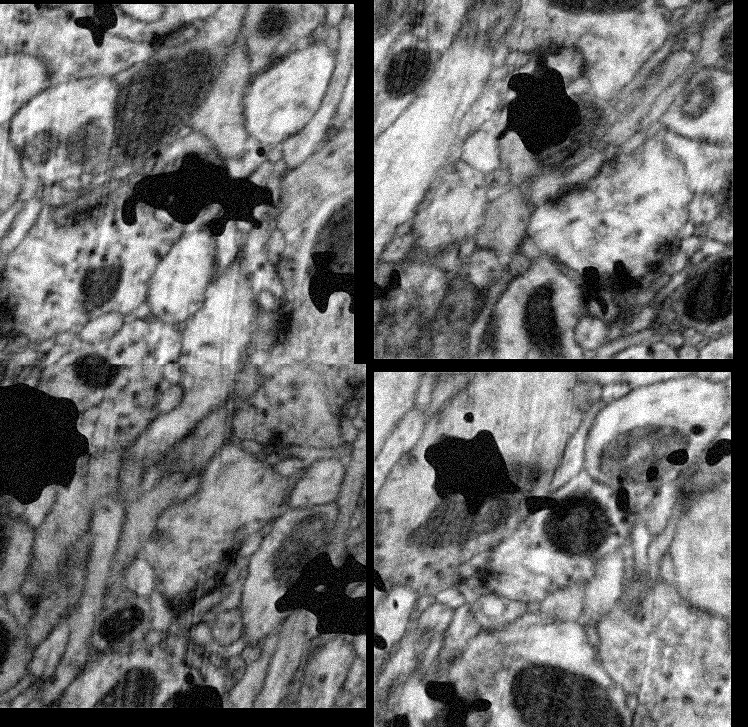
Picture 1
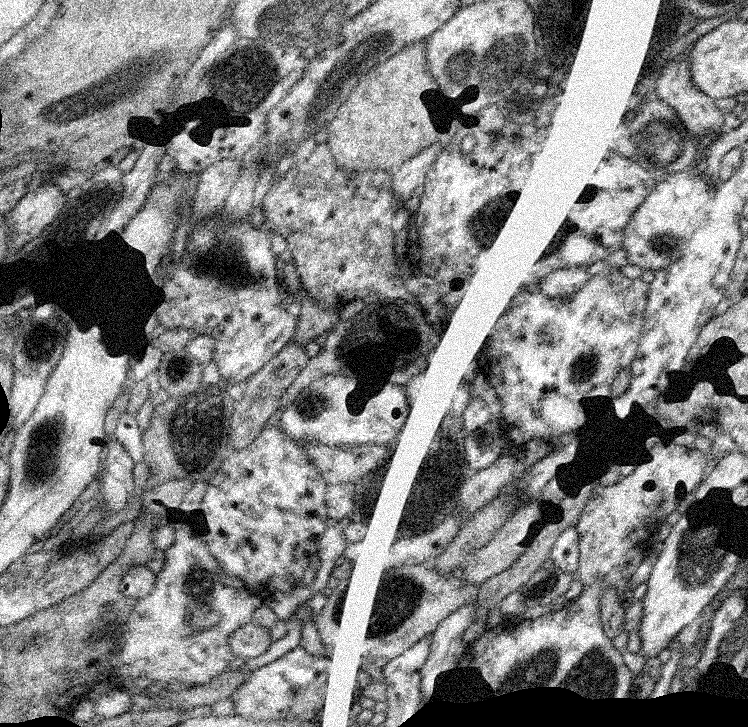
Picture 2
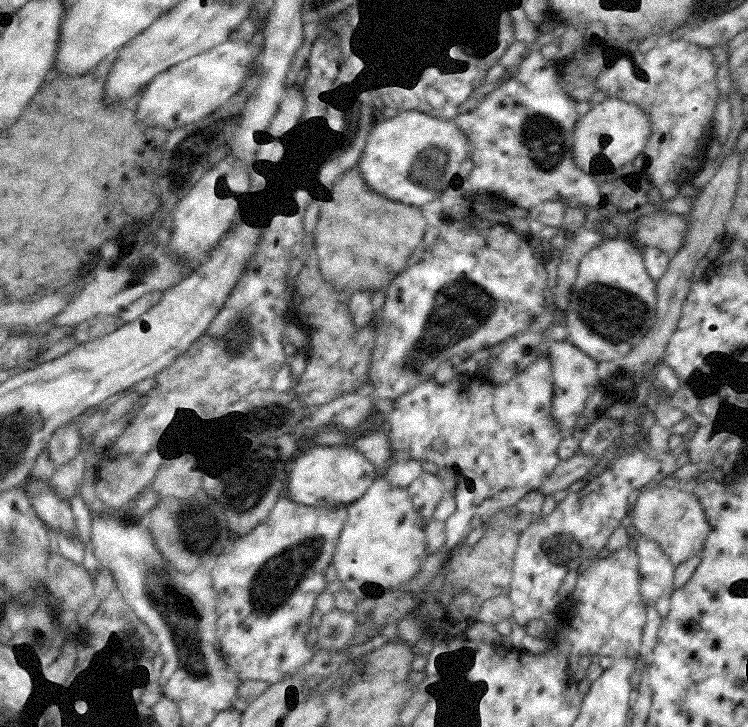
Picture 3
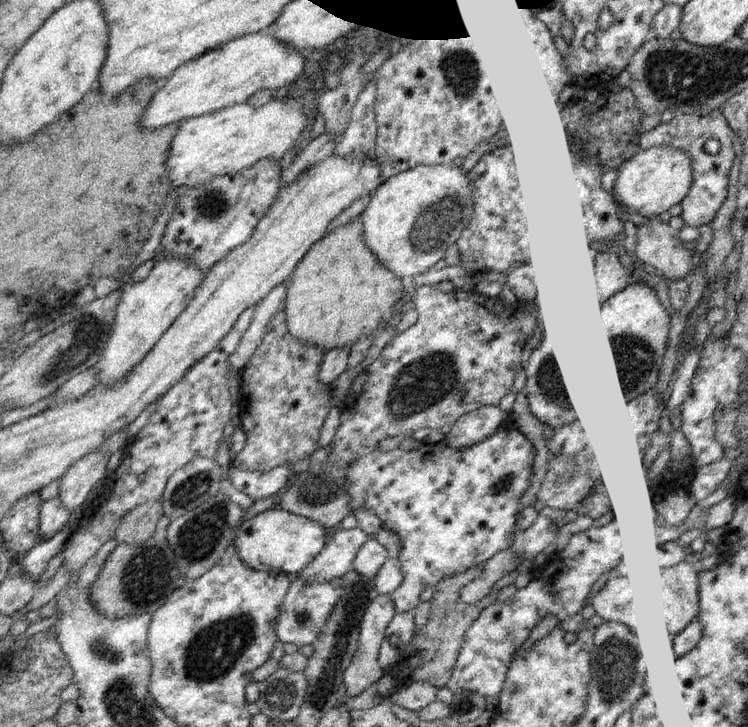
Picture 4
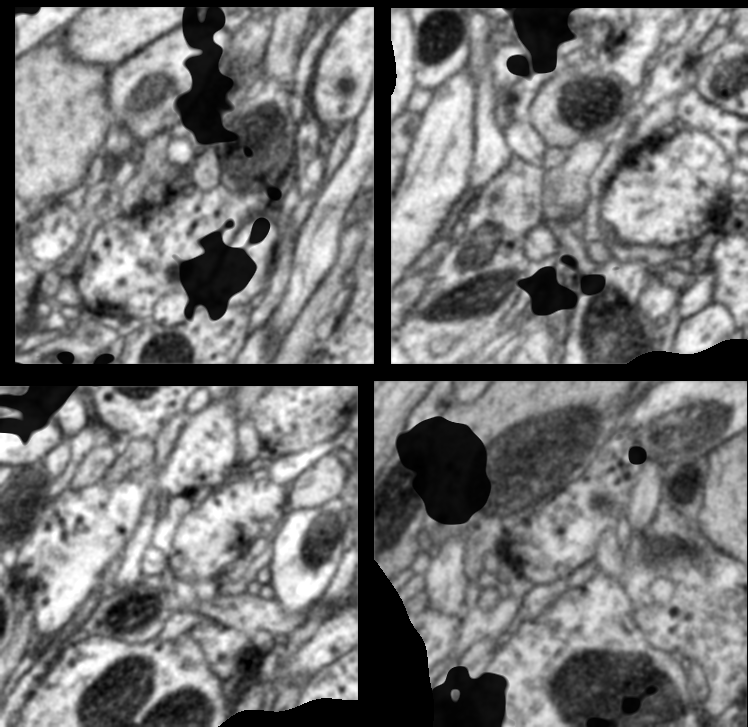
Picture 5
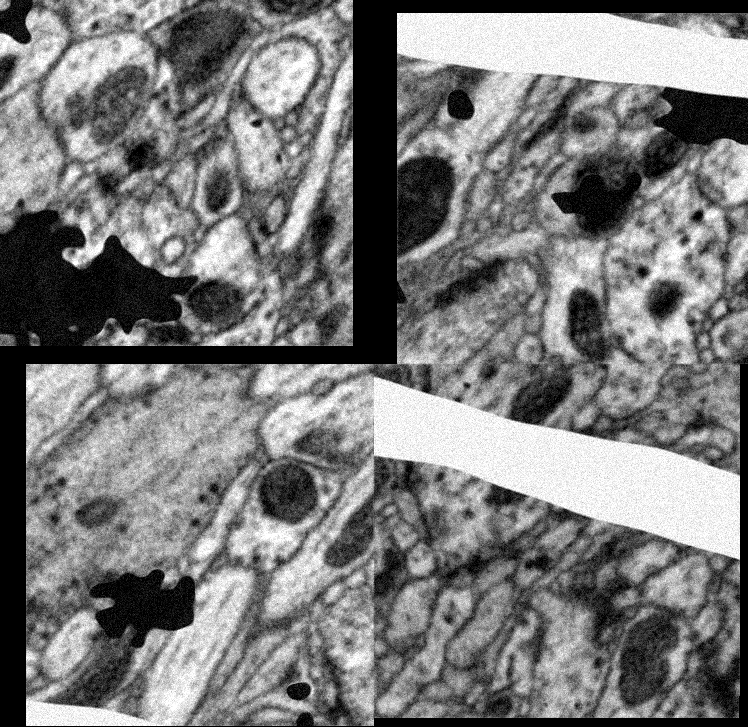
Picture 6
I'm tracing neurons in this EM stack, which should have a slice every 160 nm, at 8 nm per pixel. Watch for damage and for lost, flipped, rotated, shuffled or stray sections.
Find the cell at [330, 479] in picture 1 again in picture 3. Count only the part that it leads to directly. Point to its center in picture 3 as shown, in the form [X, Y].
[669, 515]

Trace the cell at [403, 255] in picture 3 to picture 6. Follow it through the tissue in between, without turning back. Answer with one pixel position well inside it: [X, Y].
[11, 168]

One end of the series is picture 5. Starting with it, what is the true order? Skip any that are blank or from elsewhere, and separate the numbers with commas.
5, 1, 2, 6, 4, 3

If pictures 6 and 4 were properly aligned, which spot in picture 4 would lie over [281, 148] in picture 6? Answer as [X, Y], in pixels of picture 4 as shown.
[679, 231]

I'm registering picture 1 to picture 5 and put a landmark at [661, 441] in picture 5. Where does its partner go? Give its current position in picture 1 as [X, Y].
[629, 464]

